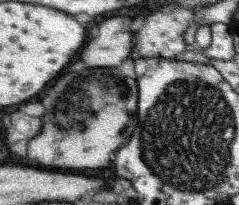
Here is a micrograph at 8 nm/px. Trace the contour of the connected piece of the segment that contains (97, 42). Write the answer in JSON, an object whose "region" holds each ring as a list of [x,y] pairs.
{"region":[[[111,18],[97,26],[97,32],[87,40],[85,48],[79,54],[79,60],[85,66],[117,68],[127,58],[131,58],[133,34],[129,30],[129,18]]]}

